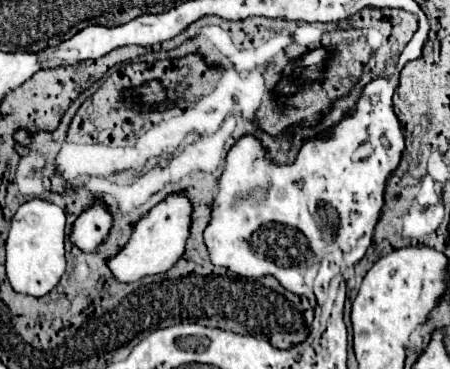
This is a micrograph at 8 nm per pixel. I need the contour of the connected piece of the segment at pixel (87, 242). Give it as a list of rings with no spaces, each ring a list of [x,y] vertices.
[[[95,199],[73,221],[69,241],[75,247],[79,247],[83,253],[93,253],[109,237],[111,225],[113,225],[113,217],[107,211],[107,205]]]

